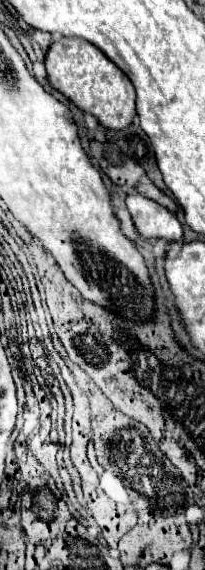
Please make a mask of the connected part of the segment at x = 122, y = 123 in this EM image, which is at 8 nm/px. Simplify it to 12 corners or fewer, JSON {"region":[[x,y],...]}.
{"region":[[61,37],[49,83],[105,129],[135,117],[135,87],[95,45]]}

